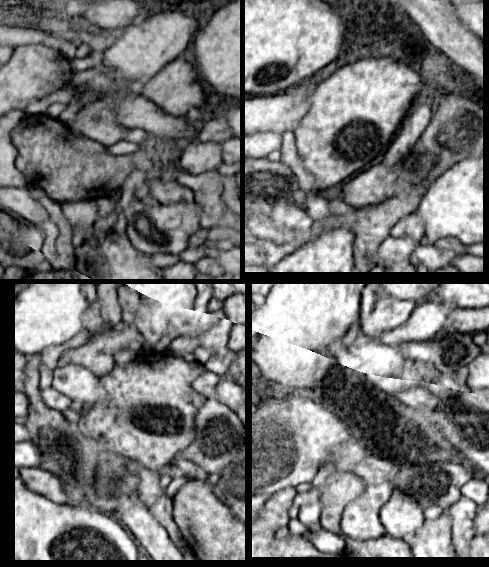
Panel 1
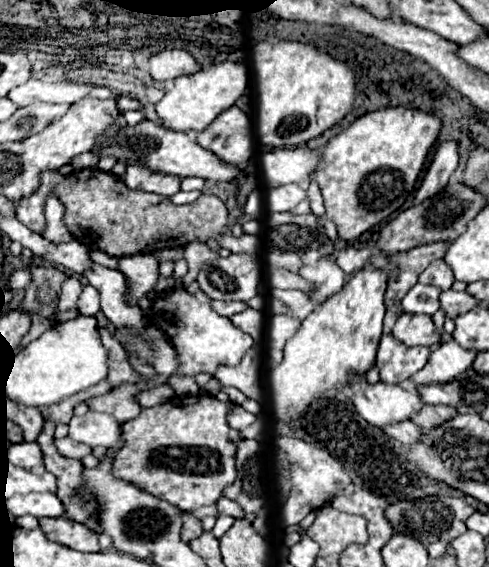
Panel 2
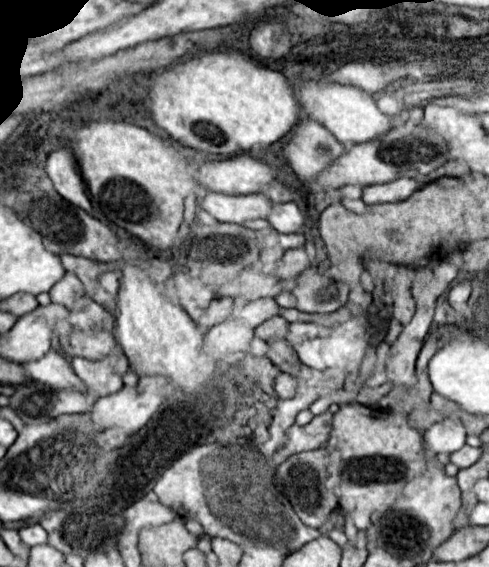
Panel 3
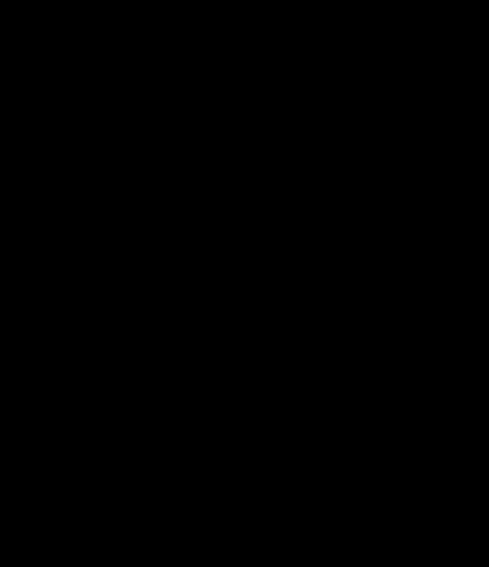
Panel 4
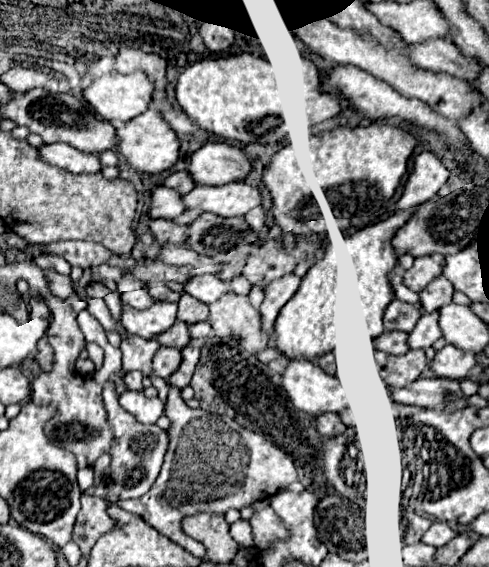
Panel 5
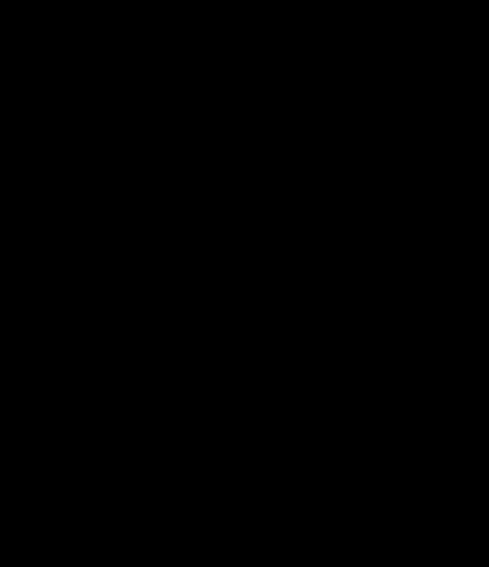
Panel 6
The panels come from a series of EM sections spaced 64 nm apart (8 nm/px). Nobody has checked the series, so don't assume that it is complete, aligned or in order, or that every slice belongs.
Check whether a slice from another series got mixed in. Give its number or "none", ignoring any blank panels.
none

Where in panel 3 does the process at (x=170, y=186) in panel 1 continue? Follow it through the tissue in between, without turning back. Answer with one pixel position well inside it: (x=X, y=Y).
(x=292, y=262)

